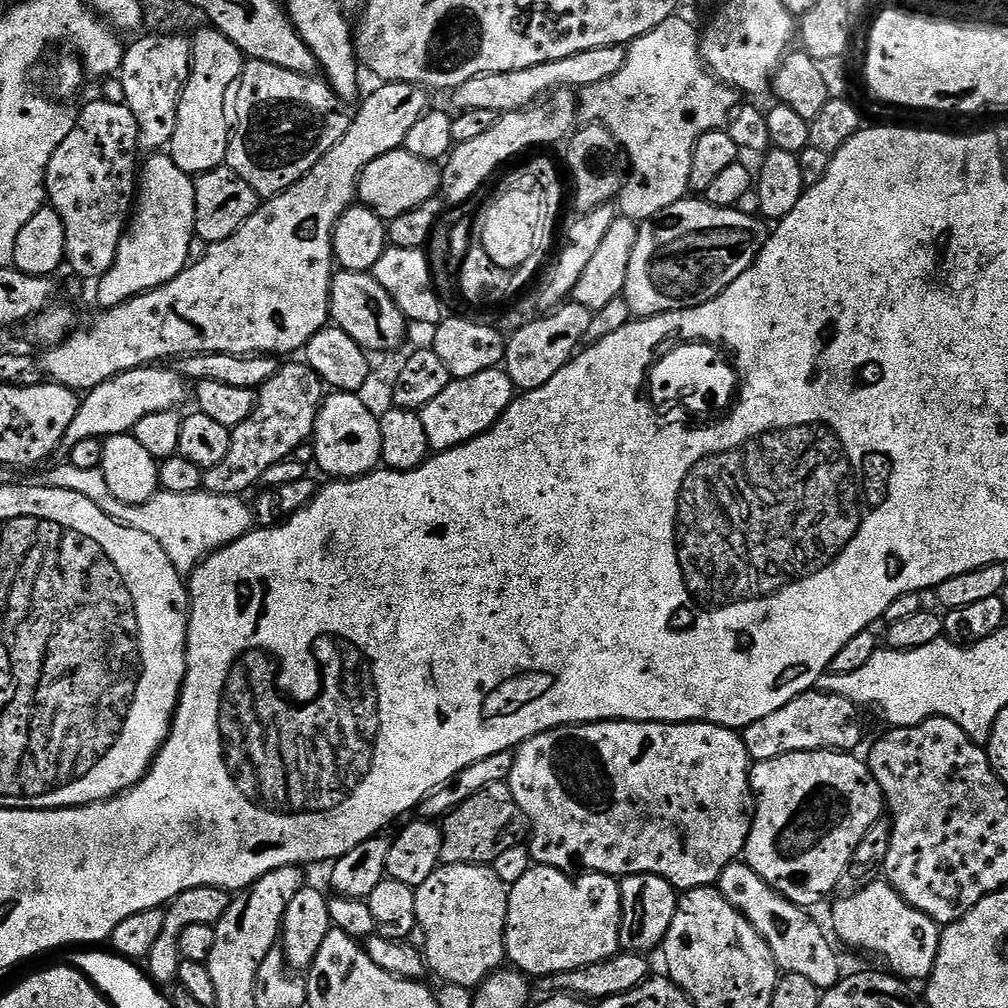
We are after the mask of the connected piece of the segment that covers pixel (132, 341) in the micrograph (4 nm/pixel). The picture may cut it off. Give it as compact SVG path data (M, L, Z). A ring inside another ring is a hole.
M384 82L376 87L380 88L374 89L368 97L365 95L359 101L359 104L361 103L360 109L357 110L356 116L354 112L354 115L349 119L346 134L342 134L340 141L334 146L330 146L330 150L326 154L322 154L322 158L318 158L316 165L301 180L294 182L294 186L290 186L285 192L279 192L277 196L265 199L257 207L255 214L238 231L230 234L230 238L226 238L217 244L207 245L206 251L208 253L197 264L196 261L189 263L188 267L178 273L170 282L166 282L160 288L155 288L153 292L143 292L142 295L135 296L134 299L128 300L125 304L97 311L98 314L93 318L92 325L89 328L77 327L61 344L49 347L45 351L48 353L44 357L41 355L38 360L43 375L53 384L61 384L66 388L72 389L77 394L86 394L94 386L98 386L126 370L152 366L157 362L172 362L168 360L174 359L173 361L175 361L177 358L202 354L203 352L221 352L222 354L247 356L249 354L281 354L280 352L299 353L303 350L310 342L310 338L314 338L314 334L318 334L318 330L327 328L330 324L332 277L334 275L332 231L336 228L336 223L340 221L340 215L347 208L353 207L354 201L357 199L362 170L366 166L370 166L370 162L374 162L374 158L382 158L382 154L390 154L395 148L403 148L406 134L410 134L410 130L414 127L414 122L418 122L418 118L422 118L430 108L430 104L428 104L429 93L425 89L419 88L416 84L390 84Z

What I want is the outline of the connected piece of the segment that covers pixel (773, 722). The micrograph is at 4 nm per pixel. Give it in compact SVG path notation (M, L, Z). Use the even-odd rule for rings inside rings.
M813 690L795 696L782 710L758 718L743 729L744 745L753 761L773 760L791 752L851 752L857 751L864 728L860 725L861 709L846 698L829 692Z

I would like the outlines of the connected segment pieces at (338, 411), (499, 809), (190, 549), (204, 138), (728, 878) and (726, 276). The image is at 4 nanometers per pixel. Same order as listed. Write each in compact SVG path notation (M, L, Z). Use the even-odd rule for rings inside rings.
M333 391L325 395L324 402L320 405L314 433L315 467L321 468L328 478L354 480L368 472L377 471L381 463L380 421L377 413L372 413L360 399L361 397L354 392Z
M507 782L486 786L474 798L466 798L453 812L442 820L444 841L441 861L444 864L486 864L491 865L498 854L510 850L529 835L530 825L526 814L514 802L514 794Z
M61 462L57 468L50 469L42 484L45 488L82 494L82 498L90 498L90 502L94 502L94 506L98 506L98 510L106 513L111 520L117 520L127 528L142 530L142 534L150 534L150 538L154 538L154 542L158 542L158 546L166 550L170 562L174 562L174 570L181 574L195 572L207 556L234 543L254 528L253 509L249 505L247 508L240 496L219 496L203 490L190 494L174 494L160 490L146 502L127 504L118 502L118 498L110 494L106 478L99 468L82 470L67 462Z
M204 26L192 41L192 69L184 83L184 93L178 106L178 126L174 126L174 138L170 155L178 170L195 178L221 167L228 159L230 135L230 93L237 87L244 72L246 57L217 28Z
M737 862L722 870L718 881L720 893L748 919L762 934L766 946L770 946L770 954L774 954L776 967L781 973L802 974L814 982L821 990L835 986L841 980L840 960L828 941L829 933L819 928L811 920L805 909L790 902L782 894L778 894L754 871L747 862Z
M685 198L674 202L674 206L666 206L666 210L639 225L622 299L630 306L633 317L643 318L702 306L718 298L722 290L732 285L756 261L756 255L770 235L769 229L764 227L763 219L740 214L736 207L719 208L703 198Z

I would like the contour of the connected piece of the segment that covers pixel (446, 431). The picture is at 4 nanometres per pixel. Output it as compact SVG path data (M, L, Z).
M503 367L482 370L482 374L474 374L474 378L453 380L438 398L434 398L434 402L419 409L429 449L433 453L445 452L481 436L496 425L513 399L514 387Z

